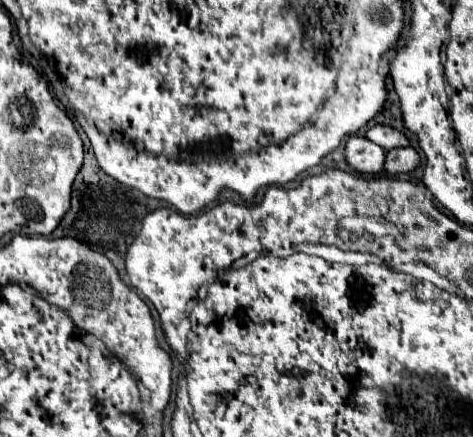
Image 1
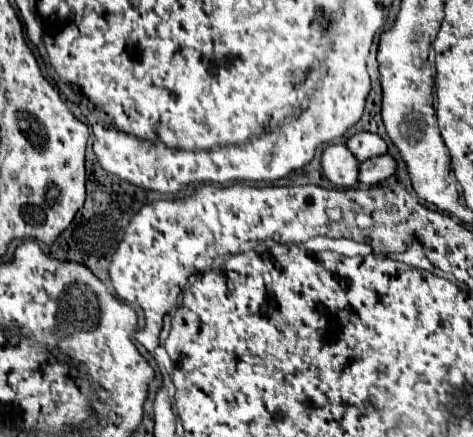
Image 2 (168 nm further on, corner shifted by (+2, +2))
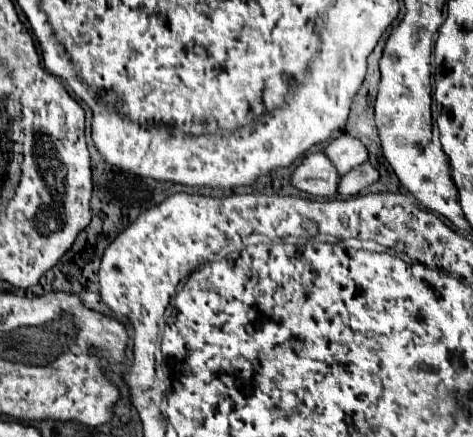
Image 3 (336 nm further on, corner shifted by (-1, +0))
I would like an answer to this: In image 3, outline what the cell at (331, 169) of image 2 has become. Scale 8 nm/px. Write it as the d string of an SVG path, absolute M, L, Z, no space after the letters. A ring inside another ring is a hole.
M310 153L294 169L290 183L308 195L314 197L336 197L340 175L336 175L334 165L322 153Z

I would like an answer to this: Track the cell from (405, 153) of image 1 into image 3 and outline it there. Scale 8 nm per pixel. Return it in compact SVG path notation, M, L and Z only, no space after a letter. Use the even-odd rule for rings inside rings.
M364 163L364 165L360 165L360 167L354 167L350 173L346 173L346 175L340 179L338 195L344 195L344 197L356 195L356 193L362 191L364 187L372 185L376 179L378 179L378 171L376 171L370 163Z

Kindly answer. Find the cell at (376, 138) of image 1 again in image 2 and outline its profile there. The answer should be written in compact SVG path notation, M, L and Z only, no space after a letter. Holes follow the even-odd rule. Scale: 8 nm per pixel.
M369 131L355 133L345 145L351 149L351 153L357 157L357 161L365 161L369 157L387 153L385 139L381 135L377 135L377 133L369 133Z

